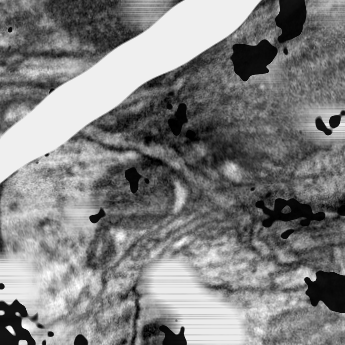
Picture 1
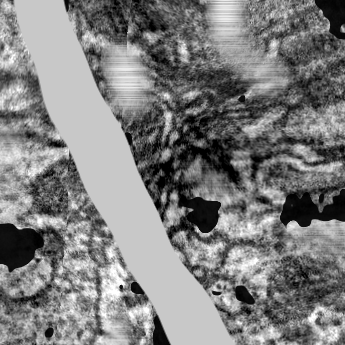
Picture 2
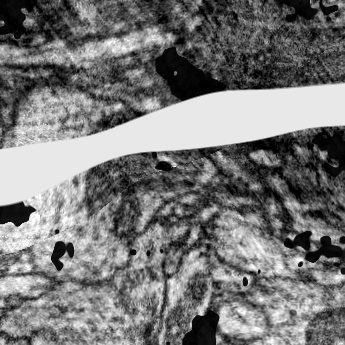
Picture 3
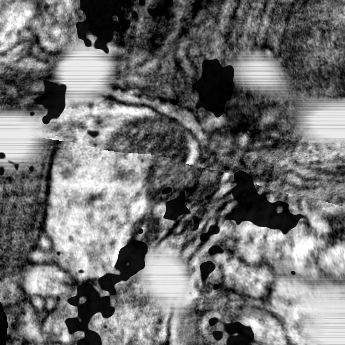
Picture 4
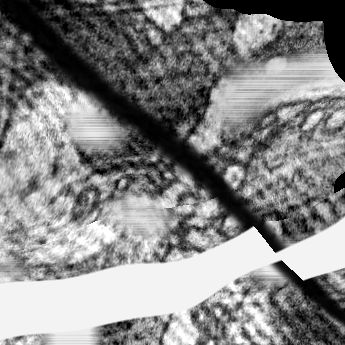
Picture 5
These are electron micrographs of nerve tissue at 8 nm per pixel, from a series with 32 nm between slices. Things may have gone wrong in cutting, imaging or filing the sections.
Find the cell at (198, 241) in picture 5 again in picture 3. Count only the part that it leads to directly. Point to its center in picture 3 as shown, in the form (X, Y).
(229, 279)

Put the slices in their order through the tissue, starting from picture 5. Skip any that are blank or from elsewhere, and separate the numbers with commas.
5, 2, 4, 1, 3

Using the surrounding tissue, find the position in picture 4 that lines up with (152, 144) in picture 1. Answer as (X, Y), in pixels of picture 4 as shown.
(168, 104)

